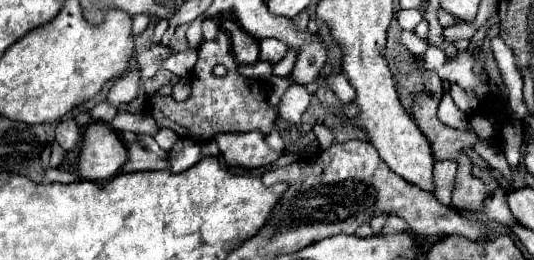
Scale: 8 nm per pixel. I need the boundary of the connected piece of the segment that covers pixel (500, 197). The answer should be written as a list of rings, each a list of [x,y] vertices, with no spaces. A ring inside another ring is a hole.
[[[496,189],[492,195],[488,195],[478,211],[462,209],[462,213],[472,213],[472,215],[474,215],[474,213],[480,213],[480,215],[484,215],[486,219],[496,221],[496,223],[500,223],[500,225],[504,225],[504,227],[508,227],[508,229],[518,223],[518,221],[510,215],[510,209],[508,209],[508,203],[506,203],[506,191],[504,191],[504,189]]]

